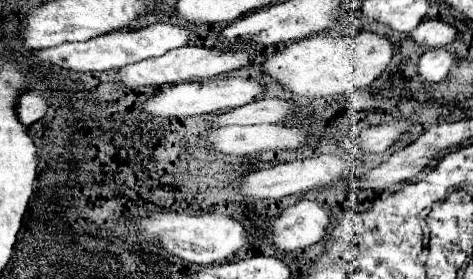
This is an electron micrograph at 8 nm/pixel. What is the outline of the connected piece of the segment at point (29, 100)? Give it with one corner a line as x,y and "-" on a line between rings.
29,91
29,93
23,93
19,99
17,99
17,119
23,123
23,125
33,125
35,121
39,121
45,111
47,111
47,103
45,99
37,93
37,91

